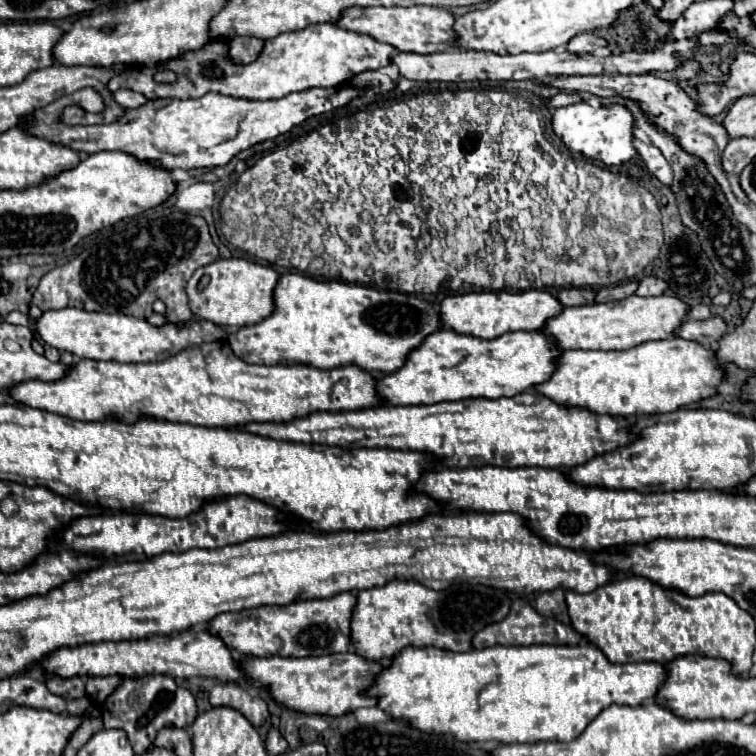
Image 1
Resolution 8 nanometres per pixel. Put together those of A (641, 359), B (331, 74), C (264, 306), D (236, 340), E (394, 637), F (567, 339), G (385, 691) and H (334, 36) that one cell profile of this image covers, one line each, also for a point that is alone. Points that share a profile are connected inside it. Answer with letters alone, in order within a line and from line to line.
A
B H
C
D
E
F
G

